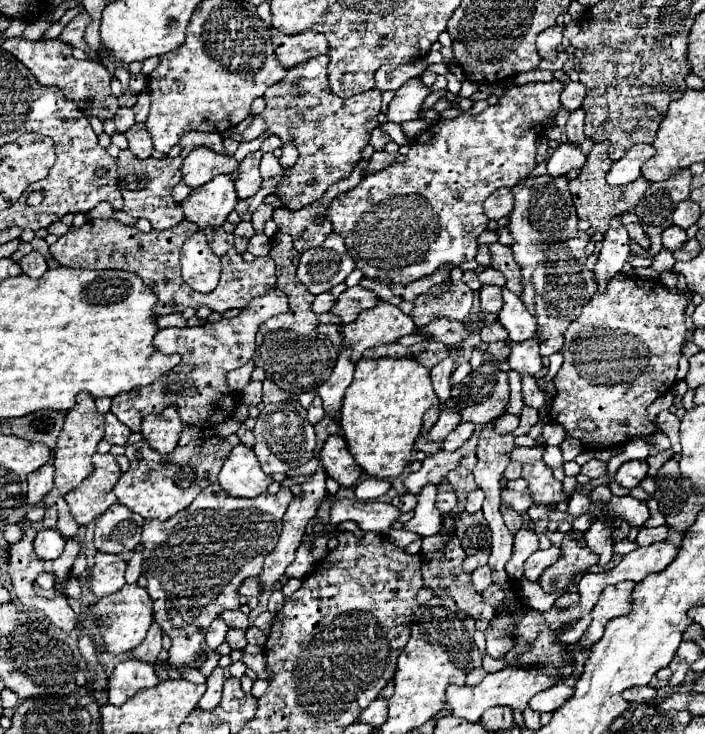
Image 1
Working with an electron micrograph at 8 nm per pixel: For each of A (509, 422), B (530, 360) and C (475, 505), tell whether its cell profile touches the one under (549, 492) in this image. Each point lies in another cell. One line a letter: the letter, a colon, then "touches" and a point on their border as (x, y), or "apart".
A: apart
B: apart
C: apart

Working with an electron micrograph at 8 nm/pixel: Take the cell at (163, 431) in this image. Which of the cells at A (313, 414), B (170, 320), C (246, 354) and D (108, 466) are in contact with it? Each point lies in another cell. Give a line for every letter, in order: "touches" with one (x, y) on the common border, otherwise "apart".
A: apart
B: apart
C: touches (162, 412)
D: apart

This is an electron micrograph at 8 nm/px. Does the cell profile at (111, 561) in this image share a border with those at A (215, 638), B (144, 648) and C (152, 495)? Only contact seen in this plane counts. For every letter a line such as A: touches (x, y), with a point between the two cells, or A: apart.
A: apart
B: apart
C: apart

